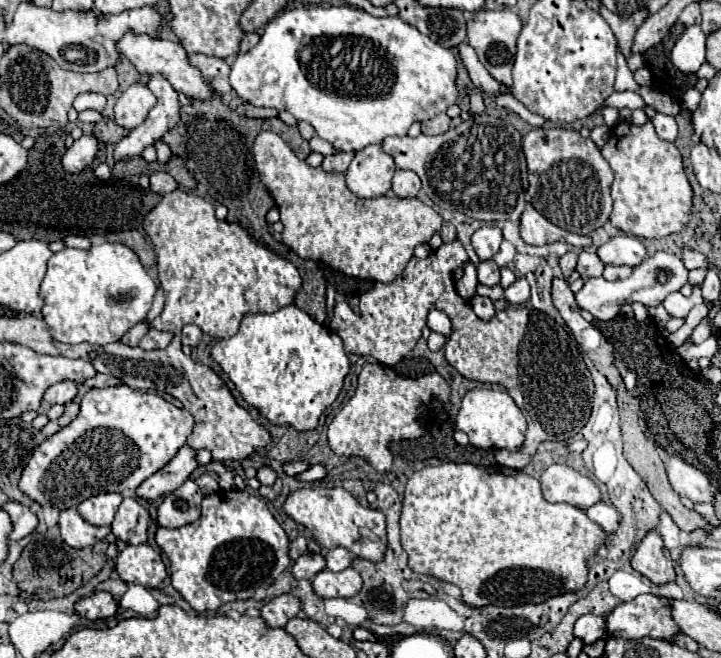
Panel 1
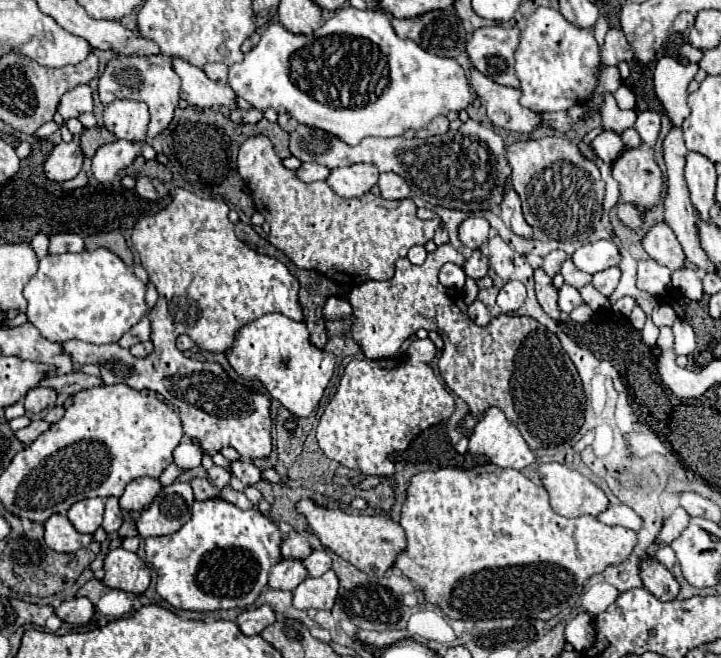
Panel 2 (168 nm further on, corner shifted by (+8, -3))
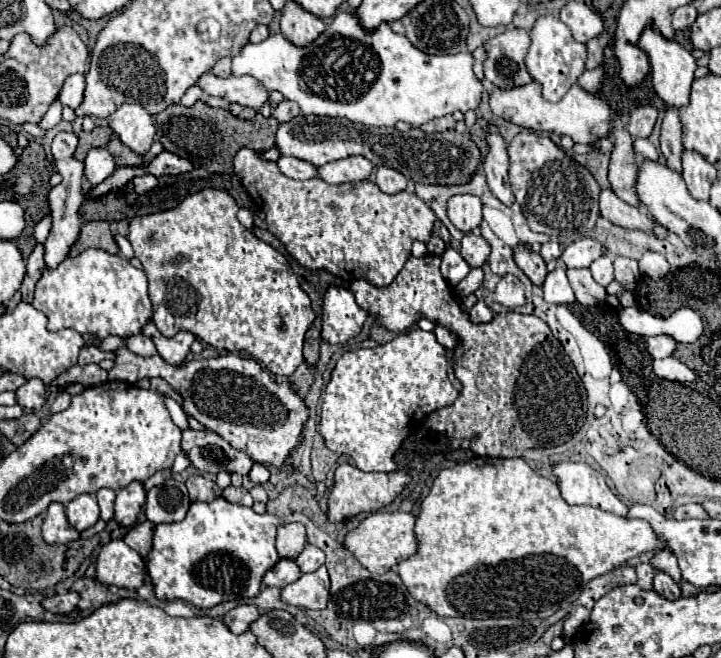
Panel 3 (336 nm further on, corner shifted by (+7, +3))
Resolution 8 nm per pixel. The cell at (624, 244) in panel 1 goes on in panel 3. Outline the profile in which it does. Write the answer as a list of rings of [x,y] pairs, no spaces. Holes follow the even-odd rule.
[[[583,237],[583,239],[573,241],[571,245],[565,247],[565,251],[561,255],[561,261],[567,267],[579,269],[579,267],[589,267],[601,255],[605,255],[605,245],[599,243],[593,237]]]

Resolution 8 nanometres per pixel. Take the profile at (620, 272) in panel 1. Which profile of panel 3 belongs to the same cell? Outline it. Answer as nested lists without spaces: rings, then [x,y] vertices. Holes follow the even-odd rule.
[[[605,255],[601,259],[597,259],[597,261],[593,261],[593,265],[589,269],[593,273],[593,279],[603,287],[607,287],[615,279],[613,277],[613,261],[609,257],[605,257]]]

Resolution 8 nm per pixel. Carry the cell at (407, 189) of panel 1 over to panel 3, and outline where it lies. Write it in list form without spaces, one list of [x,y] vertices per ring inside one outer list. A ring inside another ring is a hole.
[[[379,167],[377,169],[377,187],[383,193],[393,195],[393,193],[399,193],[399,191],[407,189],[407,179],[391,167]]]

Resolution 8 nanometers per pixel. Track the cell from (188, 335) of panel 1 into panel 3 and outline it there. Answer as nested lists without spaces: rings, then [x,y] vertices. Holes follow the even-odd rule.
[[[153,323],[145,325],[145,327],[141,329],[141,333],[153,339],[159,355],[161,355],[167,363],[171,363],[171,365],[183,363],[185,357],[189,355],[191,343],[195,341],[195,335],[189,333],[189,331],[181,331],[181,333],[177,333],[173,339],[165,339],[165,337],[155,329]]]

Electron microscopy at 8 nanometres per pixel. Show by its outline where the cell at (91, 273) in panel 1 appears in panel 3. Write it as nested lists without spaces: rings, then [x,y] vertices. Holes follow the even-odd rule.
[[[85,249],[77,257],[67,257],[59,263],[55,269],[45,269],[41,279],[35,287],[35,299],[33,307],[39,309],[47,319],[49,331],[59,329],[73,329],[77,333],[91,333],[99,339],[105,339],[109,335],[119,335],[123,339],[137,335],[145,323],[151,319],[151,301],[147,293],[147,277],[143,271],[135,269],[125,257],[111,255],[103,249]]]

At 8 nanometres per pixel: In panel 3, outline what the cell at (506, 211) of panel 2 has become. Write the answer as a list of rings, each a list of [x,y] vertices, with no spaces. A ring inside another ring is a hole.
[[[491,125],[487,131],[487,147],[489,147],[489,151],[487,151],[483,169],[487,175],[489,189],[501,203],[511,207],[515,203],[515,195],[511,191],[511,183],[509,183],[509,175],[507,175],[507,169],[509,169],[507,147],[495,125]]]

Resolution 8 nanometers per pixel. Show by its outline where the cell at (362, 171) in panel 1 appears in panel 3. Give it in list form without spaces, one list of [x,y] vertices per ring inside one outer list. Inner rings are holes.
[[[357,155],[349,159],[339,159],[337,163],[327,163],[325,167],[319,167],[319,175],[323,181],[331,185],[341,183],[359,183],[365,181],[373,171],[373,163],[369,159]]]

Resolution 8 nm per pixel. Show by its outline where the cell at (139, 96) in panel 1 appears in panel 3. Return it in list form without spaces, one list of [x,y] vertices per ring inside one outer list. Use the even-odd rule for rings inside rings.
[[[123,103],[115,113],[107,117],[109,127],[119,135],[121,143],[139,155],[145,155],[155,137],[155,125],[151,115],[139,103]]]

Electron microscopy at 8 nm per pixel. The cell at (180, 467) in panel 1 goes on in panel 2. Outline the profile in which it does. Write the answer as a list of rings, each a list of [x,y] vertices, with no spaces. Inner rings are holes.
[[[138,477],[136,481],[128,483],[124,489],[124,495],[120,497],[120,509],[126,511],[142,511],[152,503],[152,499],[158,495],[160,483],[152,477]]]

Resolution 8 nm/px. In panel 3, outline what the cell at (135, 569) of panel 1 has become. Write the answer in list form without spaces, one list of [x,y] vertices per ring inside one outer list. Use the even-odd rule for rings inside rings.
[[[109,541],[101,547],[97,557],[97,581],[125,589],[139,589],[143,585],[145,563],[137,551],[119,541]]]

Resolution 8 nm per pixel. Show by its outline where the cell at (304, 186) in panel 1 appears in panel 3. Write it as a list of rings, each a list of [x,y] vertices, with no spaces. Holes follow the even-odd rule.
[[[243,147],[233,157],[235,173],[241,179],[247,193],[253,197],[253,201],[265,211],[267,229],[285,245],[287,253],[295,257],[303,267],[307,269],[325,269],[345,281],[355,279],[367,279],[373,285],[389,285],[397,273],[403,269],[407,257],[411,255],[411,243],[413,241],[429,241],[435,215],[429,205],[425,205],[415,193],[395,193],[387,195],[383,193],[375,183],[361,181],[361,183],[343,183],[343,185],[327,185],[323,179],[307,179],[307,181],[295,181],[285,177],[277,163],[265,161],[261,157],[261,151],[253,151],[249,147]]]

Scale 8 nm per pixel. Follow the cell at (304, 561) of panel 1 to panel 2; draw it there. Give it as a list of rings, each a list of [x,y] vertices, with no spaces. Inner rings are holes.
[[[282,559],[280,563],[276,563],[276,565],[270,569],[268,587],[270,587],[270,589],[292,591],[292,589],[296,589],[306,577],[308,577],[308,571],[306,571],[306,567],[302,565],[302,561]]]

